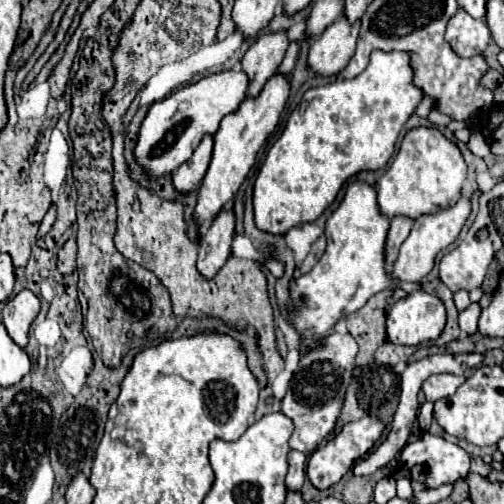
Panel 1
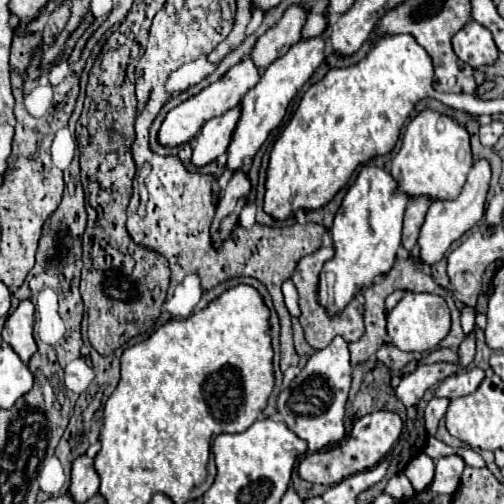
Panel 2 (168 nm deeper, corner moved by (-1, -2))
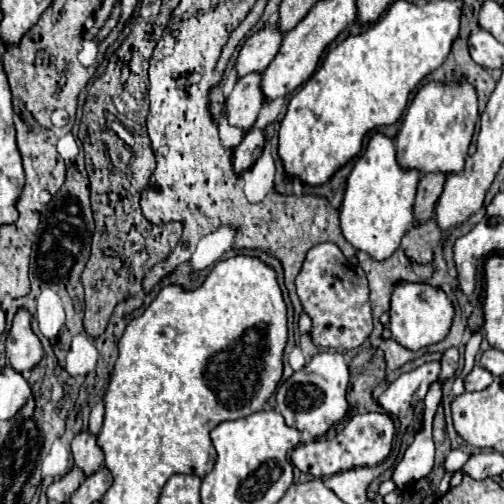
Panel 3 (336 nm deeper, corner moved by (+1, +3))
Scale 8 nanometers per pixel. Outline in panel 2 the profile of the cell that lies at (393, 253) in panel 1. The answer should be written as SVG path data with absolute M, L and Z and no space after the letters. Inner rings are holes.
M420 196L420 198L410 198L406 214L404 214L404 228L402 228L402 246L404 250L412 250L418 238L418 230L424 222L426 210L430 206L430 198Z

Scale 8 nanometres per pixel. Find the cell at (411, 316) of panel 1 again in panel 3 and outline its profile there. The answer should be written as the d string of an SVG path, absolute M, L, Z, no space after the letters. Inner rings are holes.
M398 283L390 299L390 331L392 339L410 351L418 351L432 343L446 339L450 323L454 319L454 307L442 289L424 283Z

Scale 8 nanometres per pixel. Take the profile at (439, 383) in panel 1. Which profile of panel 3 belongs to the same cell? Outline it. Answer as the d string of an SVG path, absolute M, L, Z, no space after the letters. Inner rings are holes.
M474 367L472 373L466 377L466 391L482 391L492 383L492 373L482 367Z

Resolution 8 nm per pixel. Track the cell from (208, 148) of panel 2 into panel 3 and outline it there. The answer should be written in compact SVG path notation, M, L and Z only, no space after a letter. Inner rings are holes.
M250 73L238 79L234 91L226 99L224 111L230 121L230 125L236 125L240 129L250 129L266 101L262 89L260 89L262 73Z

